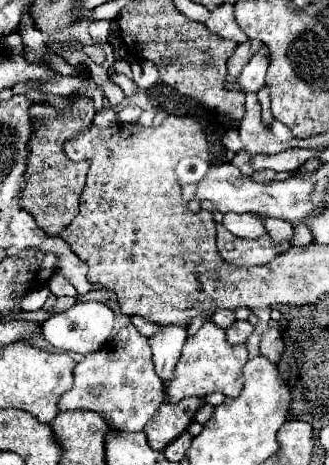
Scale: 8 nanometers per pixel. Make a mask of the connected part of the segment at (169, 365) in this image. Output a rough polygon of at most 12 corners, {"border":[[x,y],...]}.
{"border":[[165,325],[149,337],[155,371],[171,381],[187,327]]}

